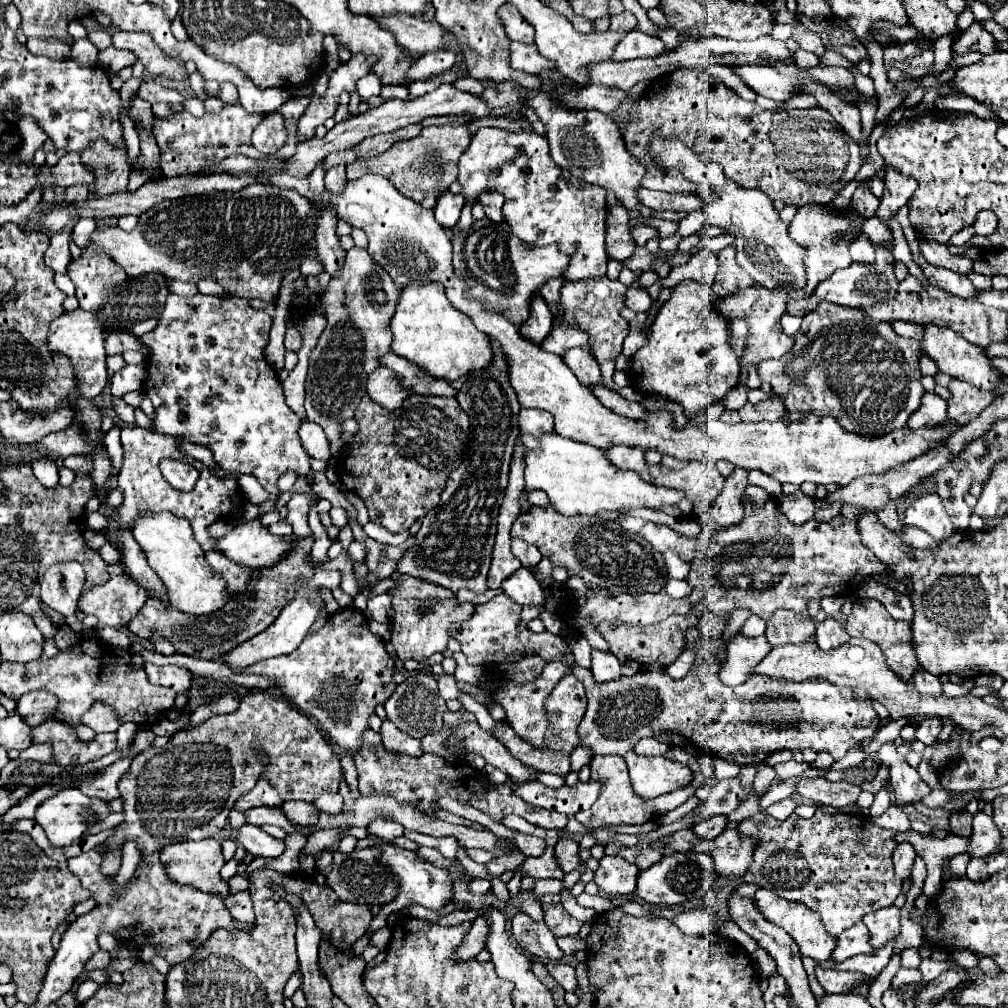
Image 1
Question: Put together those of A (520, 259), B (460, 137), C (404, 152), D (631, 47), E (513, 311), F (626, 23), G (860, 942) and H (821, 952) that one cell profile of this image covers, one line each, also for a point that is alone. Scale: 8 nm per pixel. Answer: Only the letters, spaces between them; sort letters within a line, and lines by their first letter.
A E
B C
D
F
G
H

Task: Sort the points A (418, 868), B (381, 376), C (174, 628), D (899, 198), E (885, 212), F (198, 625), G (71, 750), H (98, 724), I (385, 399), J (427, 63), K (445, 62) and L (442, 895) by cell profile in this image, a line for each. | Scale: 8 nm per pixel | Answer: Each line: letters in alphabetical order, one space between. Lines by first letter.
A L
B I
C F
D E
G
H
J K

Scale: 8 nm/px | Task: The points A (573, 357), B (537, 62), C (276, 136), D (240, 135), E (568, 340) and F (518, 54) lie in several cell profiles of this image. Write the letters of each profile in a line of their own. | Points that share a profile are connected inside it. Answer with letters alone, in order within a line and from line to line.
A
B F
C
D
E

